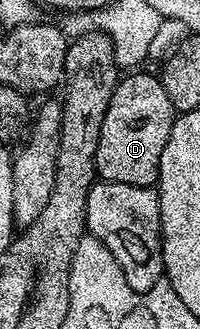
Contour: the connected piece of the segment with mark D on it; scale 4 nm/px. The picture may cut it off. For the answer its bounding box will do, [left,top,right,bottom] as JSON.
[96,71,178,187]

